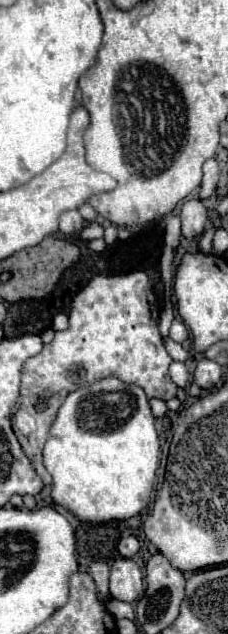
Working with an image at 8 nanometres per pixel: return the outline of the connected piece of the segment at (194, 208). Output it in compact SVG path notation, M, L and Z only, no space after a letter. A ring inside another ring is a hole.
M188 200L188 202L184 202L180 218L182 218L182 236L186 240L198 238L204 232L204 224L208 220L206 208L202 206L200 200Z

